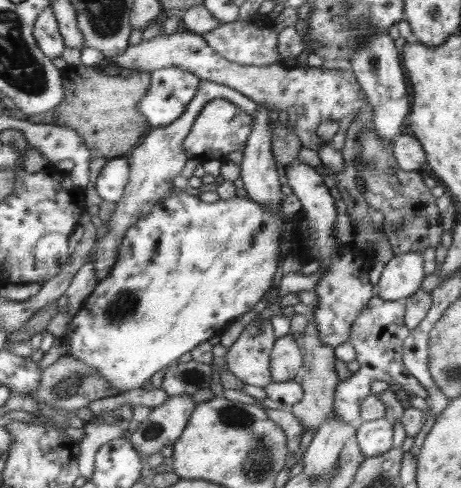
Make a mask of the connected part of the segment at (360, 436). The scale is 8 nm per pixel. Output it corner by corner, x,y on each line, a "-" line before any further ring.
383,417
360,424
354,438
363,456
373,457
388,453
393,448
394,432
396,432
394,422

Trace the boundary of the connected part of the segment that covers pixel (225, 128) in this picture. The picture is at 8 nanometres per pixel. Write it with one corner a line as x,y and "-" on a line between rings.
228,99
212,100
202,114
198,116
190,137
185,141
185,147
195,155
203,154
208,160
227,160
229,154
236,150
244,150
253,133
253,115

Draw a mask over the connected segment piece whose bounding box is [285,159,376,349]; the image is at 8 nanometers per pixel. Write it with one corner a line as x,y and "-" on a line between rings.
292,160
285,166
286,182
292,188
293,193
298,196
302,203
302,210
309,220
308,240
306,250
308,255
320,260
320,268
324,272
315,286
318,302
314,308
310,308
309,315
312,316
315,330
319,340
334,349
350,341
351,331
358,314
368,306
370,299
375,296
376,287
370,283
368,272
372,268
370,255
365,252
346,252
346,246
336,244
334,240
334,224
338,218
335,200
337,196
331,191
317,170
300,160

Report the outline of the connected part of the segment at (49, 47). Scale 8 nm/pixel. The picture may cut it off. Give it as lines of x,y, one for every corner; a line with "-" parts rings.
50,7
41,14
38,19
37,28
35,29
37,41
40,43
42,50
50,58
64,56
66,51
66,41
61,31
61,23
53,7

